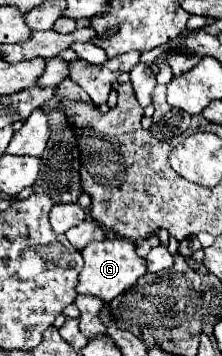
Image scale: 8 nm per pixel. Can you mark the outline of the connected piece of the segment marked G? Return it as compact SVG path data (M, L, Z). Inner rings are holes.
M118 237L94 241L80 253L84 257L84 269L78 275L76 291L82 295L94 295L102 301L112 301L112 297L118 297L124 293L124 289L130 289L146 273L146 259L136 255L136 245L128 239Z

